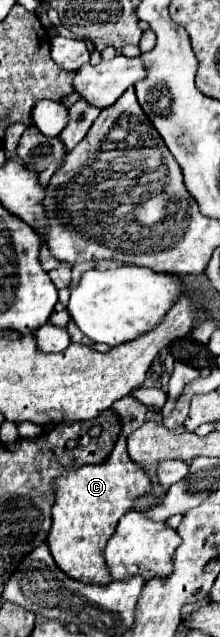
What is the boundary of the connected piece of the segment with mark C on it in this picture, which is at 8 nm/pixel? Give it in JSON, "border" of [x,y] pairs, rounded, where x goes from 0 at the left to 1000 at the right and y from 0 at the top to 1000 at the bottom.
{"border":[[[573,620],[518,633],[509,645],[545,661],[545,683],[509,711],[445,730],[373,730],[345,739],[309,739],[245,755],[245,796],[236,796],[236,827],[218,840],[218,859],[255,887],[318,906],[400,915],[491,915],[500,900],[464,874],[464,862],[500,840],[518,837],[545,812],[600,802],[600,786],[682,771],[682,752],[627,733],[573,708],[573,686],[591,677],[664,658],[664,636],[645,636],[600,620]]]}

